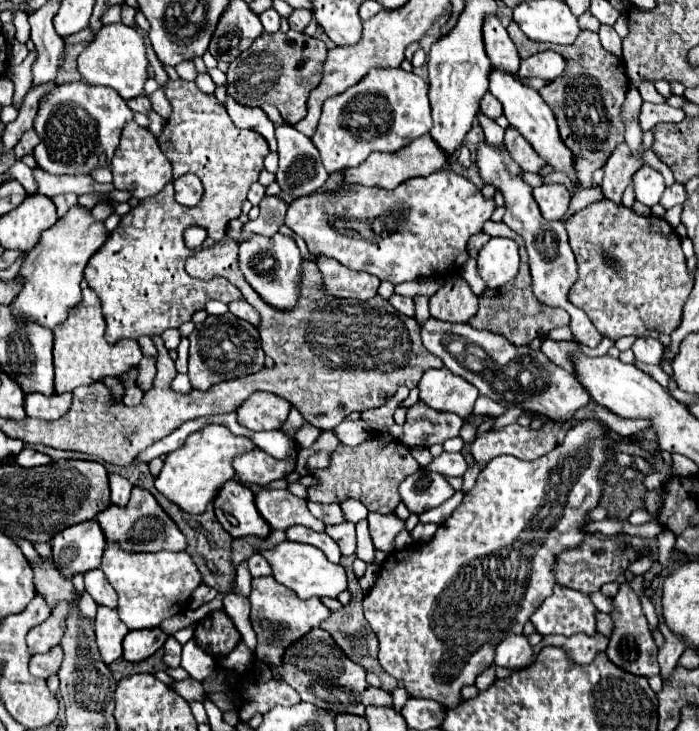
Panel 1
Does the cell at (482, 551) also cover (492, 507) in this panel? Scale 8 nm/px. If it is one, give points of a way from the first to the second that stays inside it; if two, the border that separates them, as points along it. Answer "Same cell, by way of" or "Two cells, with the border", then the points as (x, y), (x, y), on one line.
Same cell, by way of (485, 550), (495, 532)

